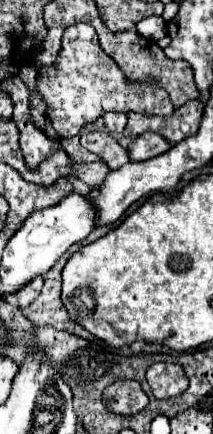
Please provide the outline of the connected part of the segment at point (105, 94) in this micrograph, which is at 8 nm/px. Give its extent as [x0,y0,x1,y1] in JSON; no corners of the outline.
[37,24,175,138]

